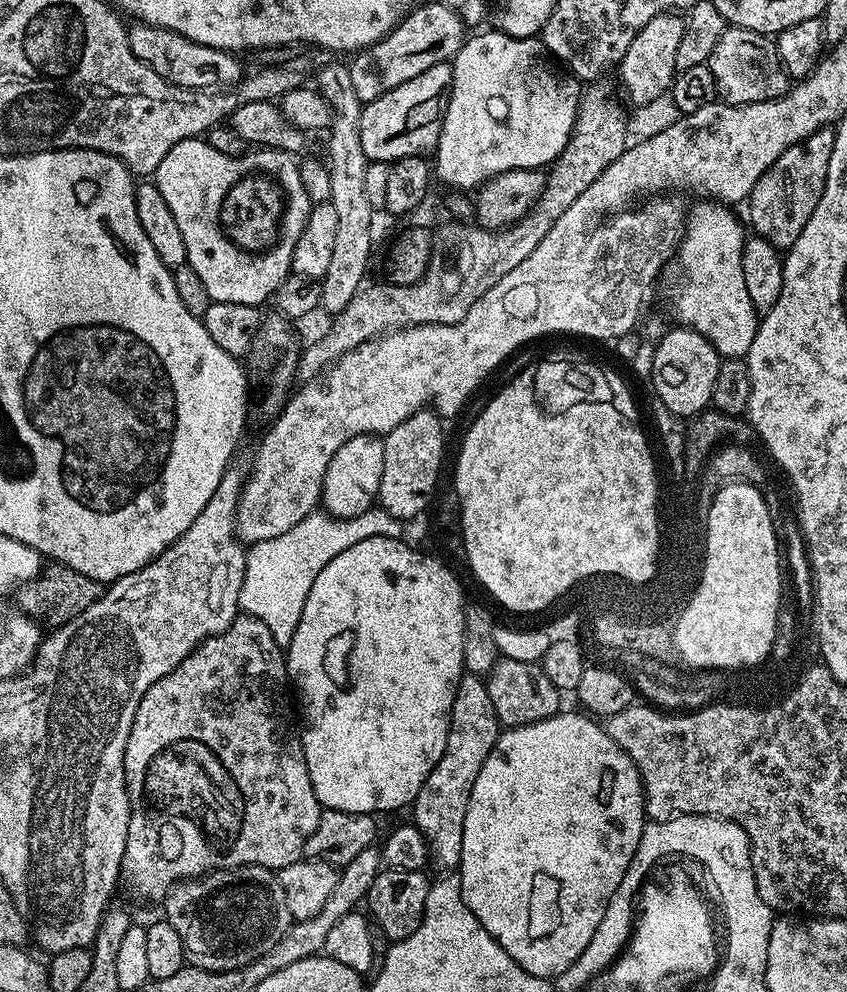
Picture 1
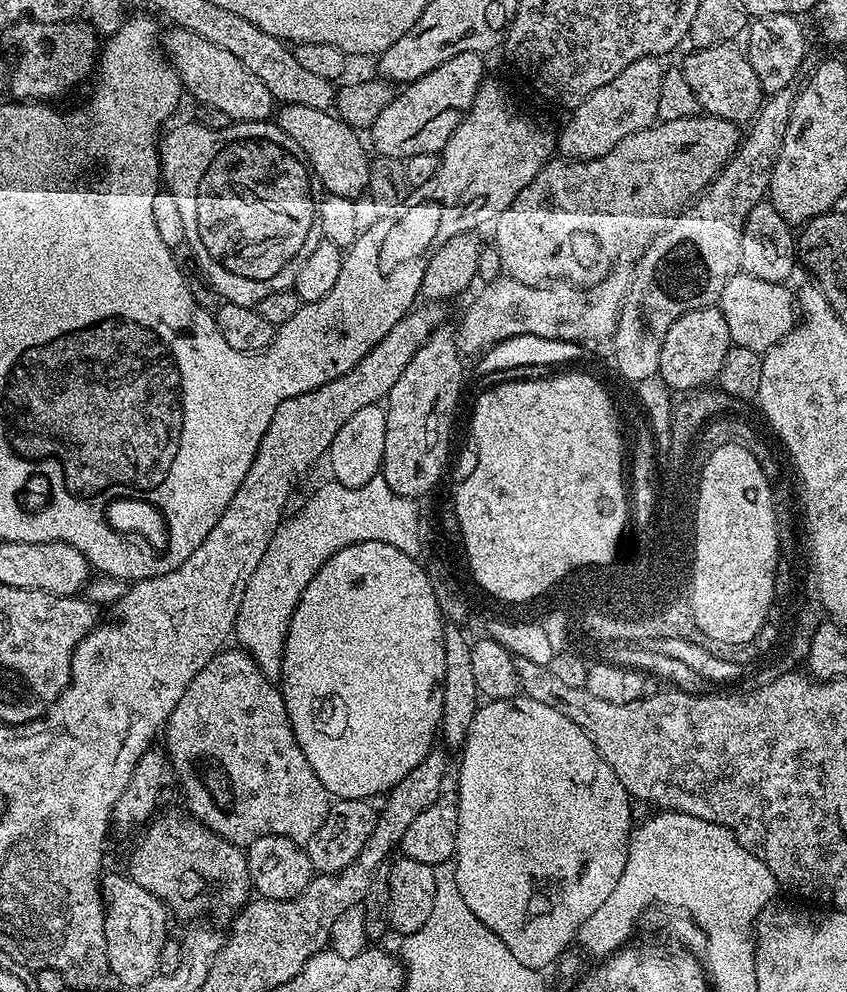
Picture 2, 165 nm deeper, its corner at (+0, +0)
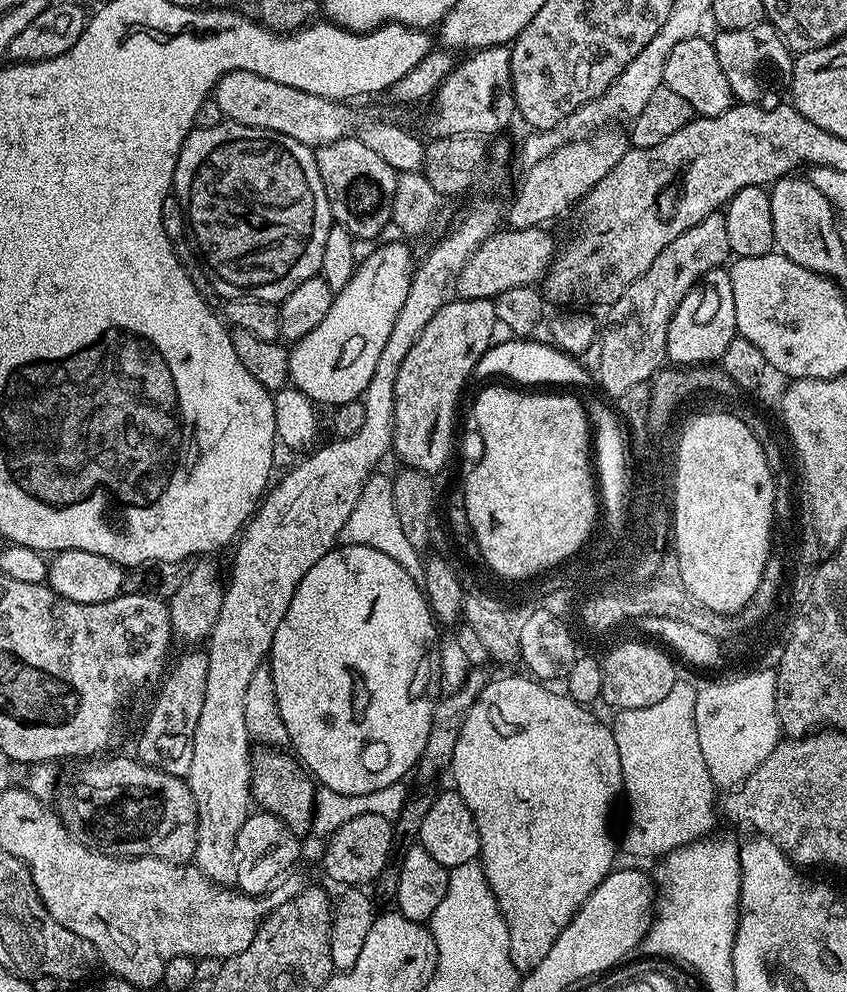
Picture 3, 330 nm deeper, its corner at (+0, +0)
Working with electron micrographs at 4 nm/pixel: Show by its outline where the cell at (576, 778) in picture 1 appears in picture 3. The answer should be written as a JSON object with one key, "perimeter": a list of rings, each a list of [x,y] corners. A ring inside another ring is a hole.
{"perimeter":[[[504,676],[501,680],[489,679],[482,694],[470,706],[470,714],[466,714],[466,726],[462,726],[462,734],[458,734],[458,746],[454,746],[454,758],[450,775],[454,783],[454,791],[470,806],[470,814],[474,814],[474,822],[478,826],[480,839],[479,861],[484,867],[490,890],[496,896],[500,912],[510,934],[510,958],[517,972],[527,974],[536,969],[538,962],[546,958],[550,946],[562,934],[562,930],[572,921],[574,914],[590,898],[590,894],[602,883],[609,872],[613,871],[612,859],[618,854],[618,848],[612,845],[612,836],[608,833],[608,811],[612,808],[612,799],[621,795],[624,787],[622,763],[619,761],[618,746],[615,745],[615,734],[607,723],[603,724],[592,713],[591,707],[572,700],[563,691],[555,692],[552,686],[535,678],[524,676]]]}

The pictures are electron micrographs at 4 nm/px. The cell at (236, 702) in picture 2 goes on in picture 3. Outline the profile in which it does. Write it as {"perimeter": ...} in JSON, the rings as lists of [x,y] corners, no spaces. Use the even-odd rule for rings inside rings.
{"perimeter":[[[268,746],[252,757],[252,799],[257,809],[277,816],[298,838],[311,833],[317,785],[295,755]]]}

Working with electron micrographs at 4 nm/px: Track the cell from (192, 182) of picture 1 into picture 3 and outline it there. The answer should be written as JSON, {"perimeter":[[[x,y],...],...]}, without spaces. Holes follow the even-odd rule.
{"perimeter":[[[225,122],[213,128],[195,127],[191,134],[184,139],[184,145],[176,159],[172,186],[174,195],[184,211],[184,217],[188,220],[186,232],[195,246],[198,263],[204,269],[204,275],[208,277],[208,282],[212,285],[213,293],[217,297],[220,295],[220,298],[230,300],[258,298],[276,304],[287,298],[290,290],[302,286],[302,282],[306,282],[311,276],[321,275],[320,267],[322,266],[322,254],[325,253],[326,236],[334,225],[334,221],[330,202],[326,198],[322,174],[318,174],[315,151],[306,147],[302,142],[298,142],[294,138],[286,138],[286,134],[278,134],[274,130],[258,130],[254,126],[242,126],[231,122]]]}

